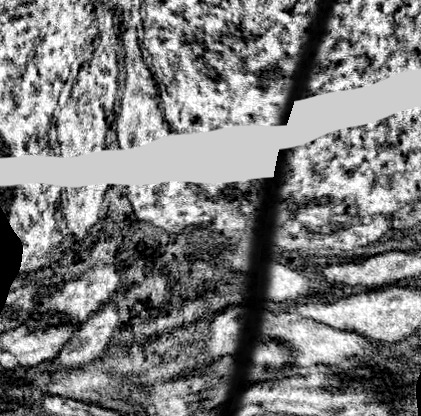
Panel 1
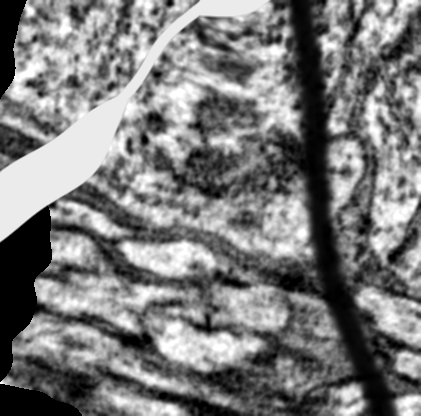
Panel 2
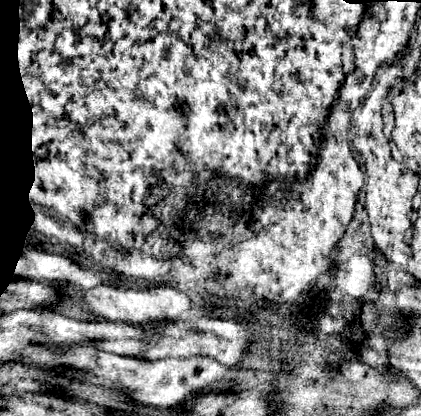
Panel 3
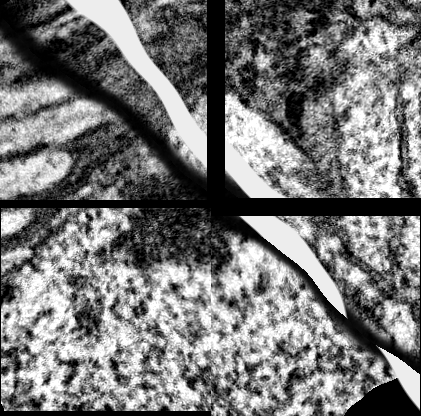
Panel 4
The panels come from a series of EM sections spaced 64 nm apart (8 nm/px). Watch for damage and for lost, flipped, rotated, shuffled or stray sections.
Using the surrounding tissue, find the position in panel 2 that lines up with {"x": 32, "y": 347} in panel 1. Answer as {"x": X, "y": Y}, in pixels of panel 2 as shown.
{"x": 397, "y": 349}

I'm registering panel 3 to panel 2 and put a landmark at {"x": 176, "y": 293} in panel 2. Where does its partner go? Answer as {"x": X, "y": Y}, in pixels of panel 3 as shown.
{"x": 161, "y": 338}

